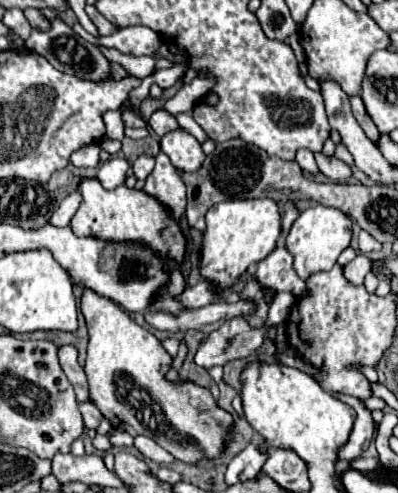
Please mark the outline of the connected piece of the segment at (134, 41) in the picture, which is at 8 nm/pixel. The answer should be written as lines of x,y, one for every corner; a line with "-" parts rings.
78,22
72,26
73,31
96,46
103,45
106,47
114,47
124,55
130,57
142,57
142,55
154,55
160,47
160,37
158,33
154,33
148,27
142,25
134,25
134,27
126,27
120,29
110,36
95,37
88,33

